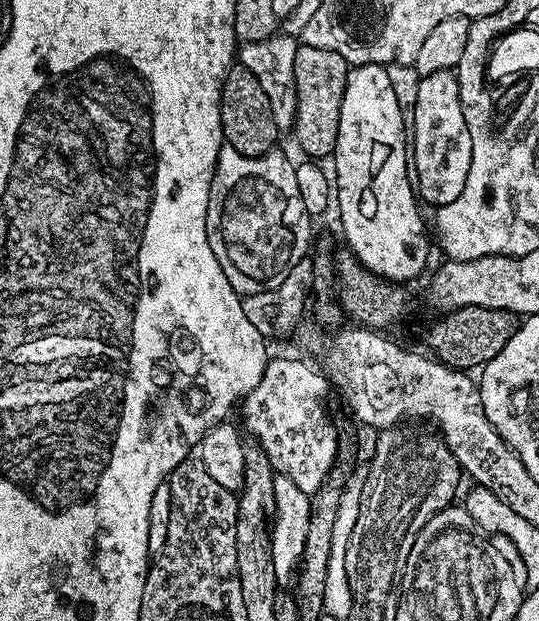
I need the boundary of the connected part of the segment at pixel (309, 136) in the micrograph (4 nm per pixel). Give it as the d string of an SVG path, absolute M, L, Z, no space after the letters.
M300 45L293 60L293 80L297 88L297 112L293 135L295 142L311 160L330 159L335 152L337 132L341 124L341 100L345 100L347 61L329 48Z

